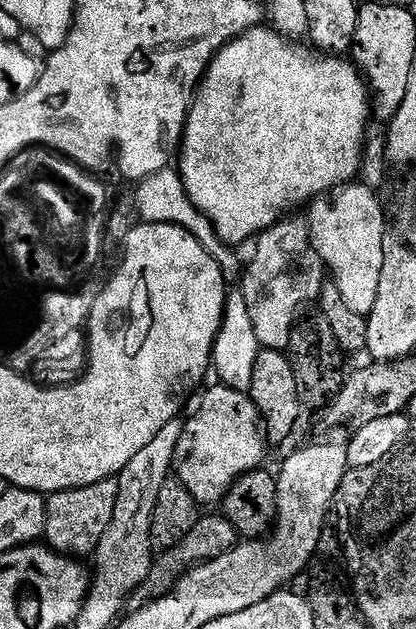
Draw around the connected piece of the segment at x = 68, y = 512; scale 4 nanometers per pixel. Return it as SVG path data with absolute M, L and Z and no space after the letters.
M106 478L97 484L89 484L85 488L62 490L50 495L47 503L46 545L59 554L68 556L94 555L101 536L105 536L105 528L113 520L113 508L117 508L119 484L115 478Z

